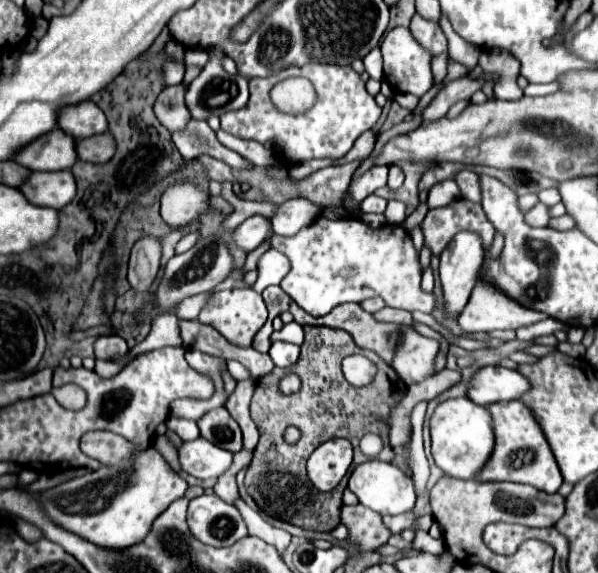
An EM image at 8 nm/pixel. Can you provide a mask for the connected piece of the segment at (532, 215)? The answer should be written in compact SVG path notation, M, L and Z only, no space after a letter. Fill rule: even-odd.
M538 201L538 203L525 214L525 221L532 227L546 227L546 225L550 223L550 207Z

